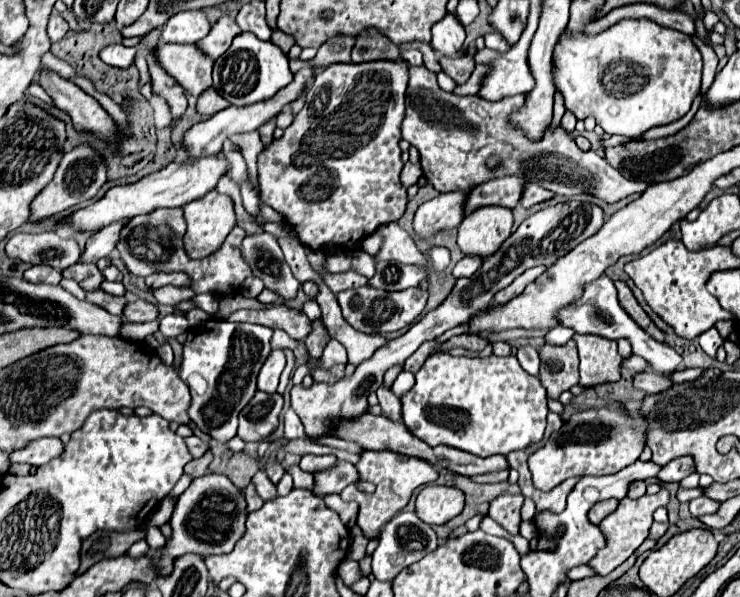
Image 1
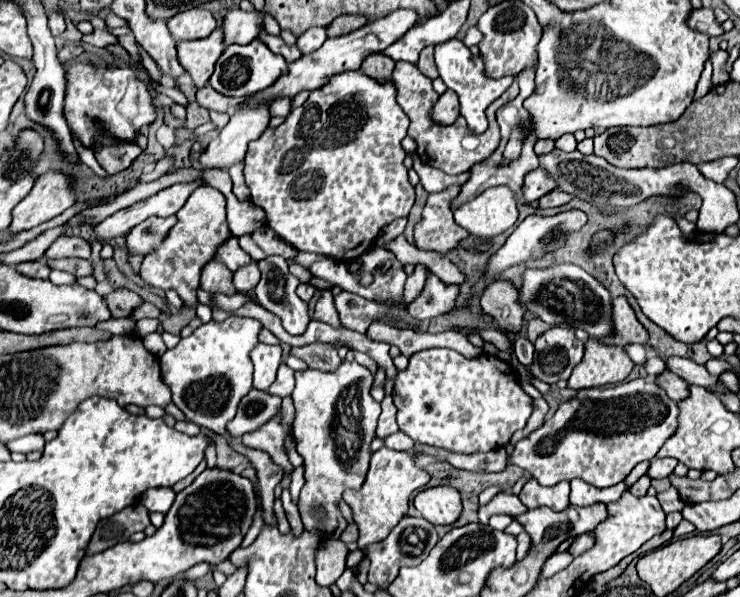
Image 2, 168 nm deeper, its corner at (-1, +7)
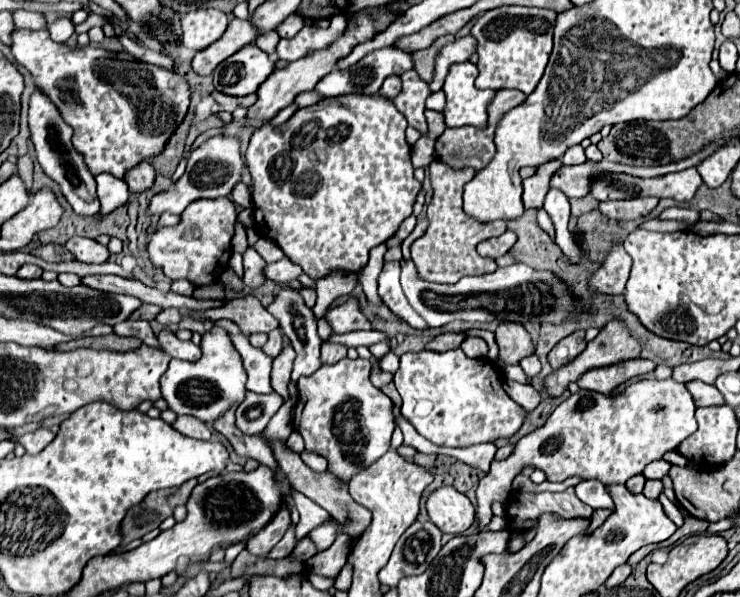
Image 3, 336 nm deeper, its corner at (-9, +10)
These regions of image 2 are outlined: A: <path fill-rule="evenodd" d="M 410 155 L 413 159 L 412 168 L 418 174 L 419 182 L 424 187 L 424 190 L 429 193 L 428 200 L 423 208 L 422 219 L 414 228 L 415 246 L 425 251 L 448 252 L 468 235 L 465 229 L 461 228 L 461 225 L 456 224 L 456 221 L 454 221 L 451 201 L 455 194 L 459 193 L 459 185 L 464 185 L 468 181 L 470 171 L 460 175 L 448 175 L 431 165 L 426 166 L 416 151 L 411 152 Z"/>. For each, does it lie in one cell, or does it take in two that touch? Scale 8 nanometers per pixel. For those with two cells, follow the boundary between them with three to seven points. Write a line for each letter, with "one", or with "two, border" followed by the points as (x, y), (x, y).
A: two, border (458, 185), (451, 184), (438, 192), (431, 192), (429, 194)

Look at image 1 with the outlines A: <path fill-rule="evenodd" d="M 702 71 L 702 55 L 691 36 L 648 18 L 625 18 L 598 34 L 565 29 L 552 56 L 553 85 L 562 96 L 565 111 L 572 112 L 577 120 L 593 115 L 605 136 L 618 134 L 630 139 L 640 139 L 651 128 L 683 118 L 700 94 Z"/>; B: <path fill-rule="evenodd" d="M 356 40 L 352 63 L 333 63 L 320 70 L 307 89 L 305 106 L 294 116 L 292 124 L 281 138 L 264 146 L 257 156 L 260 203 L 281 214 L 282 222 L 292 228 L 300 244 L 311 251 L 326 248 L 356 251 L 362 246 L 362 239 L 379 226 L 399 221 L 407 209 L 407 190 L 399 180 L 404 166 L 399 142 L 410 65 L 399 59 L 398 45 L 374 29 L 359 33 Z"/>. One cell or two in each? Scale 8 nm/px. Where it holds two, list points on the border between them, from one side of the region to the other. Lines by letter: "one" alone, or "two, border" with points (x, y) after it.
A: one
B: two, border (399, 60), (378, 59), (352, 63)

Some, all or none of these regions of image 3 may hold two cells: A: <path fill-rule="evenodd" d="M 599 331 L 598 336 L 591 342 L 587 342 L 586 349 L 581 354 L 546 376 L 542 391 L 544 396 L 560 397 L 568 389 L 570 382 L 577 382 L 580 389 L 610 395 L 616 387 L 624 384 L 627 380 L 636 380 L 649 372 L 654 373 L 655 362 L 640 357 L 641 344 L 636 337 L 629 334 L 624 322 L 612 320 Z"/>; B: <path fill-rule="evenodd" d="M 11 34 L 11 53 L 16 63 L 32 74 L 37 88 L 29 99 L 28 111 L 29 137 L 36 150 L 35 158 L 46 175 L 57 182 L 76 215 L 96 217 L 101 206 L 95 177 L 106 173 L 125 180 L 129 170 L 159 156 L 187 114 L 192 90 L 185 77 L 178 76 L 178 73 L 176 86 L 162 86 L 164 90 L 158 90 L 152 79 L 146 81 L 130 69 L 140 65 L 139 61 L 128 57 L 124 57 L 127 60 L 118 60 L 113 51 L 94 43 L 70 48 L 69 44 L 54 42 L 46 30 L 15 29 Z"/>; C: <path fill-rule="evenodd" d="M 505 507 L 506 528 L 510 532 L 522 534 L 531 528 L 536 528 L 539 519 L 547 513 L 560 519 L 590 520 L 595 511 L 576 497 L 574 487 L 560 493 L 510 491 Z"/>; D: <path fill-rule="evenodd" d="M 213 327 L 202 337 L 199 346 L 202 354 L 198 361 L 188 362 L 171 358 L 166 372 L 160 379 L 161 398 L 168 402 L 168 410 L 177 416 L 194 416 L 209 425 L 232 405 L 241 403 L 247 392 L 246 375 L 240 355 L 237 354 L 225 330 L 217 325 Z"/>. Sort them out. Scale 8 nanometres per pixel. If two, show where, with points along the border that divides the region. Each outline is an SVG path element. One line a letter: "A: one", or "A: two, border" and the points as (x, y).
A: two, border (639, 357), (620, 361), (617, 364), (590, 369), (577, 381)
B: two, border (36, 89), (48, 98), (71, 128), (72, 147), (94, 177)
C: one
D: one

